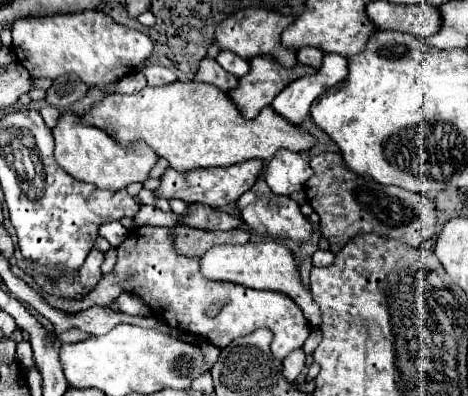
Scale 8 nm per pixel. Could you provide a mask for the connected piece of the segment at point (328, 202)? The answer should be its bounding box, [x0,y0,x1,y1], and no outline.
[305,153,437,253]

